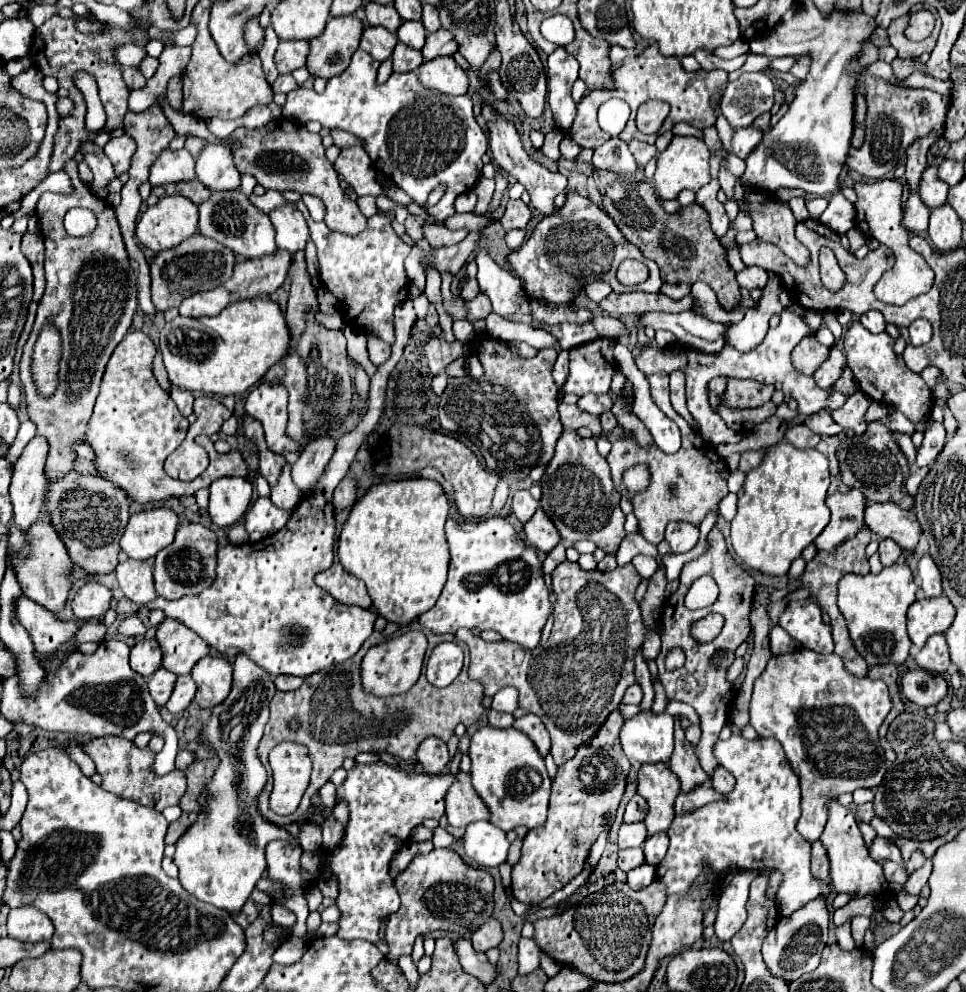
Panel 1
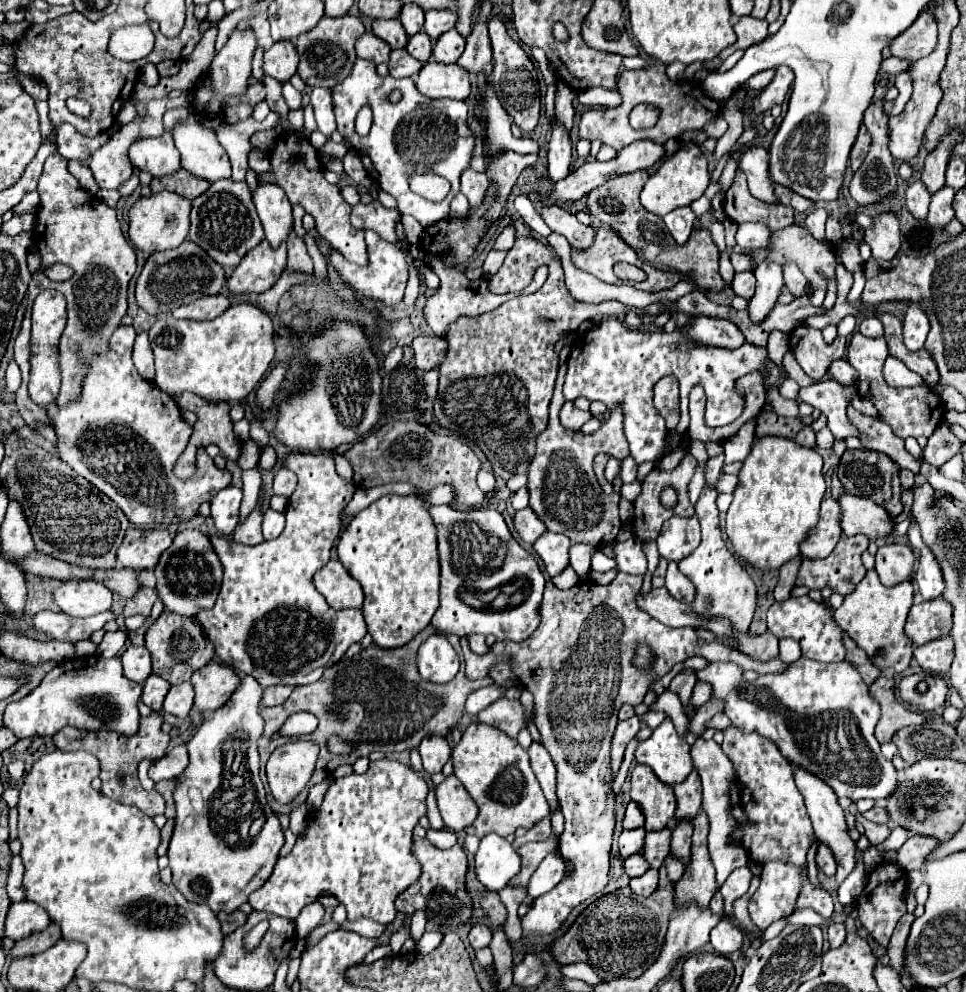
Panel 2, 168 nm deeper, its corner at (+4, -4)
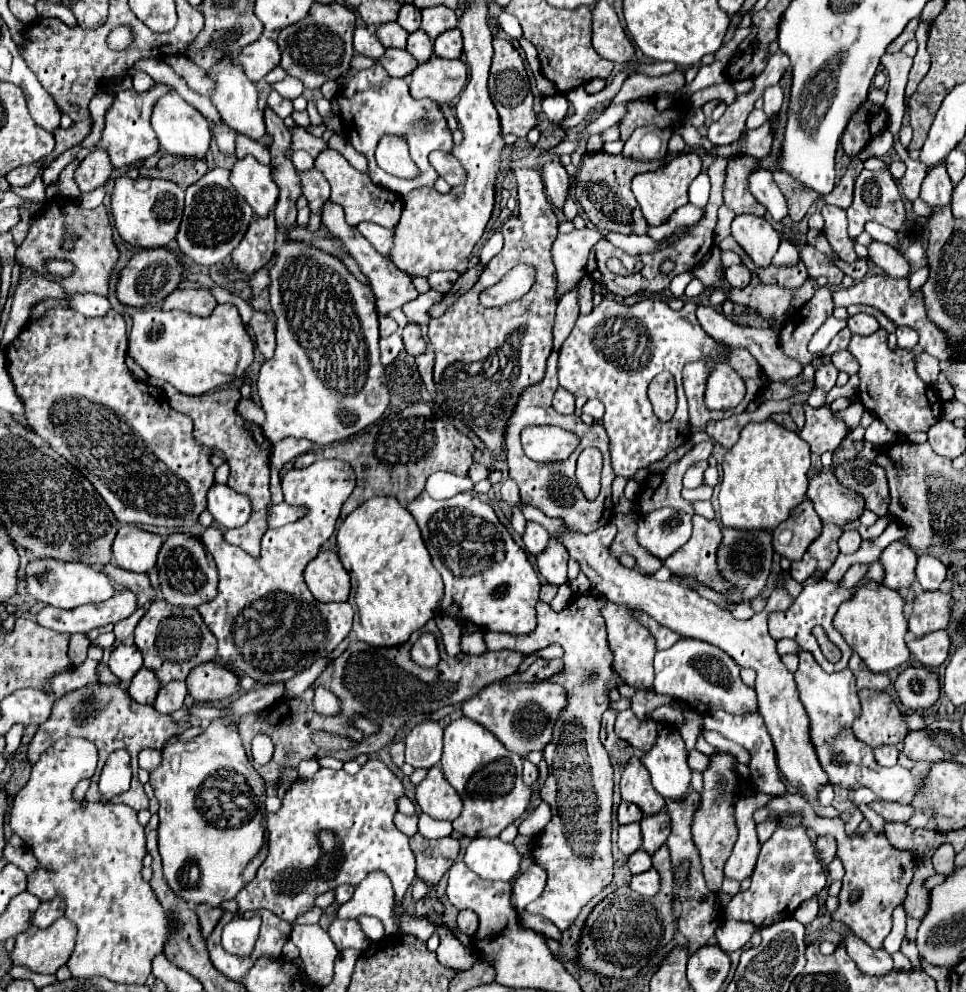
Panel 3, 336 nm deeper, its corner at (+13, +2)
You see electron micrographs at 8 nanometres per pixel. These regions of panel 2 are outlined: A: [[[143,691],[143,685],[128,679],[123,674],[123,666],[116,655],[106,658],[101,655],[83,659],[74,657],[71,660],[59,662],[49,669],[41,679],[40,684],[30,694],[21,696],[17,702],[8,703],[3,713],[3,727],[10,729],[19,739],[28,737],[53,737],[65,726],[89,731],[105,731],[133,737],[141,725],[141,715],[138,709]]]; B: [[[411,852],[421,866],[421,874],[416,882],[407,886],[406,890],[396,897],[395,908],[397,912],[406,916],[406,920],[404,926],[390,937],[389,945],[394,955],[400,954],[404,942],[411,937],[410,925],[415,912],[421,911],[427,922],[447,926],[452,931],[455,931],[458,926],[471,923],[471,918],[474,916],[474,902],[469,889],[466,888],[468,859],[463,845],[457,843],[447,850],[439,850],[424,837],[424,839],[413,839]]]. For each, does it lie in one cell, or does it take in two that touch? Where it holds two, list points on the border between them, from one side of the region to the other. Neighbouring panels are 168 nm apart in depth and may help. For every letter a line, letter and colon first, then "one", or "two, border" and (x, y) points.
A: one
B: one

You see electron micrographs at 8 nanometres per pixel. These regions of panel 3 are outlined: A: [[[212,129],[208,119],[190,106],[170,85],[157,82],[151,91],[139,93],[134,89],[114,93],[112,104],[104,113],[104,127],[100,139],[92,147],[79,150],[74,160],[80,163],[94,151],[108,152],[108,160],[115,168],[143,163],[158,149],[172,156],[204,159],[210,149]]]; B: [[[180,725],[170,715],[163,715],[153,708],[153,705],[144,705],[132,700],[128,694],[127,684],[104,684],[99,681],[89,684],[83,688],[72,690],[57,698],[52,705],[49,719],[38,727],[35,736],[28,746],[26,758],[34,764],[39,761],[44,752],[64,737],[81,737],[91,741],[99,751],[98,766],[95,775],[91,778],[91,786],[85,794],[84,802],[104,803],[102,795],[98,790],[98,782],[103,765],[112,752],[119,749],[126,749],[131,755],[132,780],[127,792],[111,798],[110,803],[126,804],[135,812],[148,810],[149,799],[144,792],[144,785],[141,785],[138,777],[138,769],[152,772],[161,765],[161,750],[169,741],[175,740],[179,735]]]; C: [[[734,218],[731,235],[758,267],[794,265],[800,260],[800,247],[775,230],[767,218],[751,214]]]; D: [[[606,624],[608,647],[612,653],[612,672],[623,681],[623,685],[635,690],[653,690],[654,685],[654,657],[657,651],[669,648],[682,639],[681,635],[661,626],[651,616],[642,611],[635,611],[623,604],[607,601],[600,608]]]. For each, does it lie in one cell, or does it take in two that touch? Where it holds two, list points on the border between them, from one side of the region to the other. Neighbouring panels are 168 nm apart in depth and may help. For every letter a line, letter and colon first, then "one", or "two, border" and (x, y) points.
A: two, border (172, 90), (161, 95), (151, 106), (149, 123), (160, 148)
B: two, border (159, 751), (154, 748), (144, 748), (137, 755), (138, 768)
C: two, border (783, 237), (771, 258), (772, 264)
D: two, border (635, 611), (635, 616), (654, 638), (657, 650)

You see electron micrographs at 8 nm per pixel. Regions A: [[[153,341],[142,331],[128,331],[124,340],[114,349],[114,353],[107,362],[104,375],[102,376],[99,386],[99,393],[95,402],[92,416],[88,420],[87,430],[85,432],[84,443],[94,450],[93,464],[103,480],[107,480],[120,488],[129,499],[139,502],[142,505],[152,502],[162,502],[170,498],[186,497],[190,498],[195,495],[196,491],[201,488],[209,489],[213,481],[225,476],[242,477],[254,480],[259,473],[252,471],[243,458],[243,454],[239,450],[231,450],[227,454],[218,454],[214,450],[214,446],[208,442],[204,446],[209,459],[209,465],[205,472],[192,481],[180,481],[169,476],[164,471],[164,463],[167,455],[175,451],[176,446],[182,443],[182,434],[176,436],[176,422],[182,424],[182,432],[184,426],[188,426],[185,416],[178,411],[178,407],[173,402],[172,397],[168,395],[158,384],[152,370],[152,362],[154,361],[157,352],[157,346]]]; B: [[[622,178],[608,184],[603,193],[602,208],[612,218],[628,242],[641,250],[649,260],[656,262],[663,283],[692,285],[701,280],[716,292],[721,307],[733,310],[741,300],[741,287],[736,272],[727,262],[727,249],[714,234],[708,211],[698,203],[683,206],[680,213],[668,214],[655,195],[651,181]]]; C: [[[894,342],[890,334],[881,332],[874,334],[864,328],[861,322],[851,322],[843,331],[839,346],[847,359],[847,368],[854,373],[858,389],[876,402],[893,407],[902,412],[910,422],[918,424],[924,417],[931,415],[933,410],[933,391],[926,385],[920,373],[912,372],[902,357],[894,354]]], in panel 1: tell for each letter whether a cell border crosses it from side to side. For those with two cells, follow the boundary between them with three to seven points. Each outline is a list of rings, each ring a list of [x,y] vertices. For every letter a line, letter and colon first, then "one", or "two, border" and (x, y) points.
A: one
B: one
C: one

